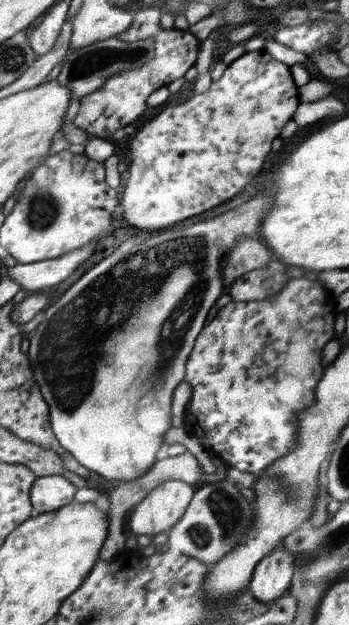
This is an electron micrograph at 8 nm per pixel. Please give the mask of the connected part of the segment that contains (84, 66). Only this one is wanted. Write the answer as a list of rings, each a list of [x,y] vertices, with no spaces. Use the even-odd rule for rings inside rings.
[[[110,37],[92,42],[84,46],[84,48],[74,50],[66,58],[66,62],[63,63],[62,69],[56,79],[62,86],[66,86],[70,90],[70,94],[72,94],[70,95],[70,106],[68,107],[68,111],[66,111],[66,115],[64,115],[64,121],[62,121],[59,134],[64,136],[70,144],[84,144],[86,146],[88,135],[90,134],[76,127],[75,124],[72,125],[77,113],[76,105],[79,100],[86,96],[86,94],[88,96],[90,93],[101,88],[106,80],[113,78],[114,74],[112,74],[112,70],[120,72],[118,75],[123,76],[126,70],[129,71],[148,63],[154,57],[154,44],[156,44],[156,41],[152,38],[137,40],[136,42],[124,42],[116,37]]]

